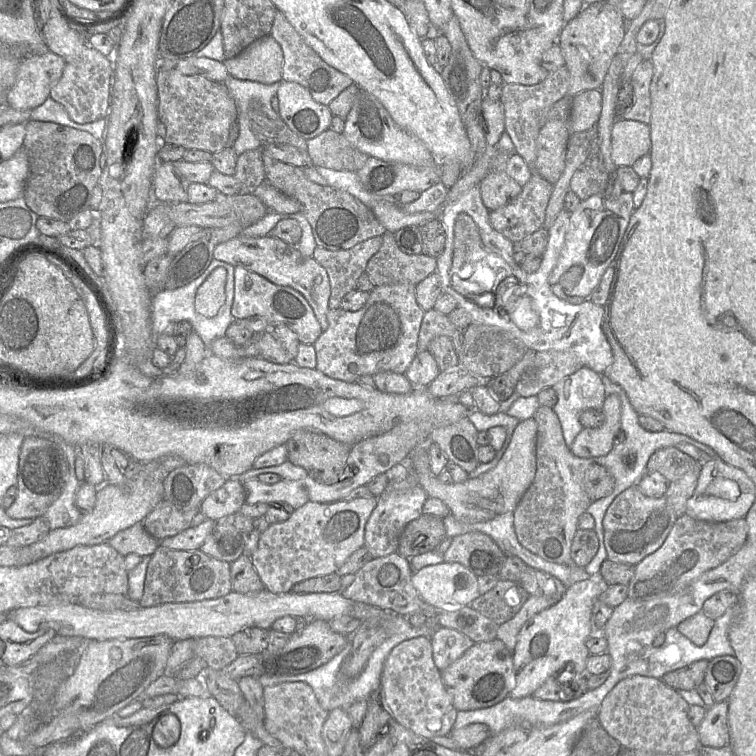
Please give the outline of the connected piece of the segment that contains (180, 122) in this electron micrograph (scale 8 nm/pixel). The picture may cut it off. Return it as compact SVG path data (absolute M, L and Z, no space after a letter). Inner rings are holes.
M158 68L156 85L158 120L166 127L163 142L211 154L228 147L231 128L237 124L238 109L223 82L215 82L199 74L184 75Z

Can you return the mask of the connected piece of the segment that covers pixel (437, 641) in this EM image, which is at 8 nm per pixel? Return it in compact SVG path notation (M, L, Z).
M436 628L431 636L433 660L439 671L443 671L460 658L474 642L466 635L450 628Z

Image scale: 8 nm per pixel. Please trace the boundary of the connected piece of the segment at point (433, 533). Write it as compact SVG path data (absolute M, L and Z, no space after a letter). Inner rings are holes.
M422 514L405 526L396 552L410 559L434 550L446 538L443 518Z

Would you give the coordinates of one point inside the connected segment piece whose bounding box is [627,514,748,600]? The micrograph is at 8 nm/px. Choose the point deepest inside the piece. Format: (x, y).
(692, 547)

